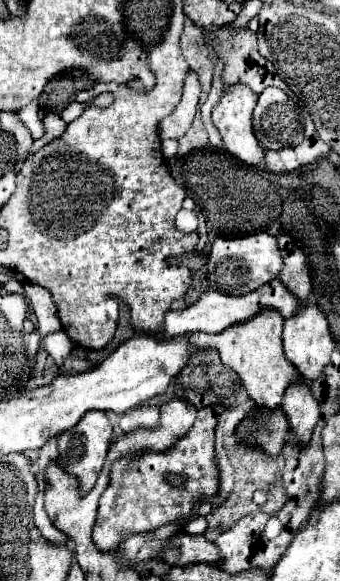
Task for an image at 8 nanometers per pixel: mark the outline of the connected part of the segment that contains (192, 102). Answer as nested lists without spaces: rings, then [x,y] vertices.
[[[190,68],[184,78],[184,94],[182,94],[180,104],[176,106],[176,110],[170,116],[166,116],[162,122],[158,122],[160,140],[180,138],[188,132],[188,128],[194,120],[194,114],[196,114],[198,98],[200,98],[200,80],[198,80],[198,74]]]

